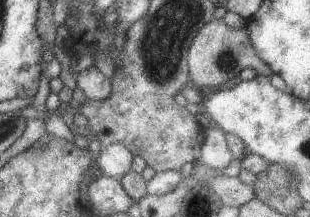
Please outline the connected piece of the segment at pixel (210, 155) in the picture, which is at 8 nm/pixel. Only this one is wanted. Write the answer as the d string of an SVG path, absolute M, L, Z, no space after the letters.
M211 124L209 128L205 129L205 140L200 158L213 170L226 169L234 159L233 153L227 147L226 134L217 124Z

